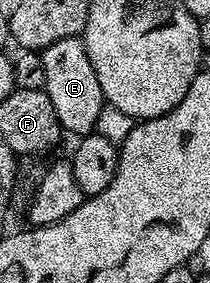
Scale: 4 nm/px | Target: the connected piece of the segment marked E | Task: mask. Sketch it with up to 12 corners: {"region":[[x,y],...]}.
{"region":[[82,38],[41,54],[43,90],[74,137],[92,134],[105,100]]}

